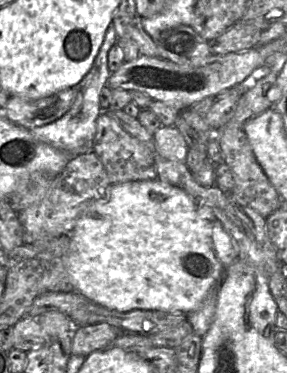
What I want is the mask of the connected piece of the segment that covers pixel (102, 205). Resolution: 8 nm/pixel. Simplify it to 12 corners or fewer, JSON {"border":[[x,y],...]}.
{"border":[[111,184],[69,234],[72,286],[188,314],[237,250],[207,207]]}

